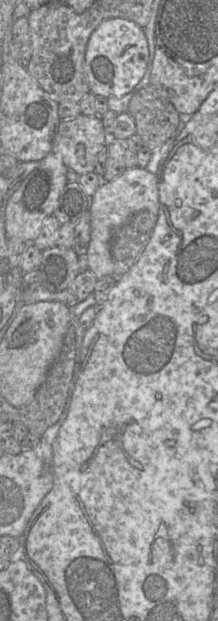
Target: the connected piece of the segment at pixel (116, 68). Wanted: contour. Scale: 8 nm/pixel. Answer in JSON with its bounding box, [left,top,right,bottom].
[85,18,150,98]

